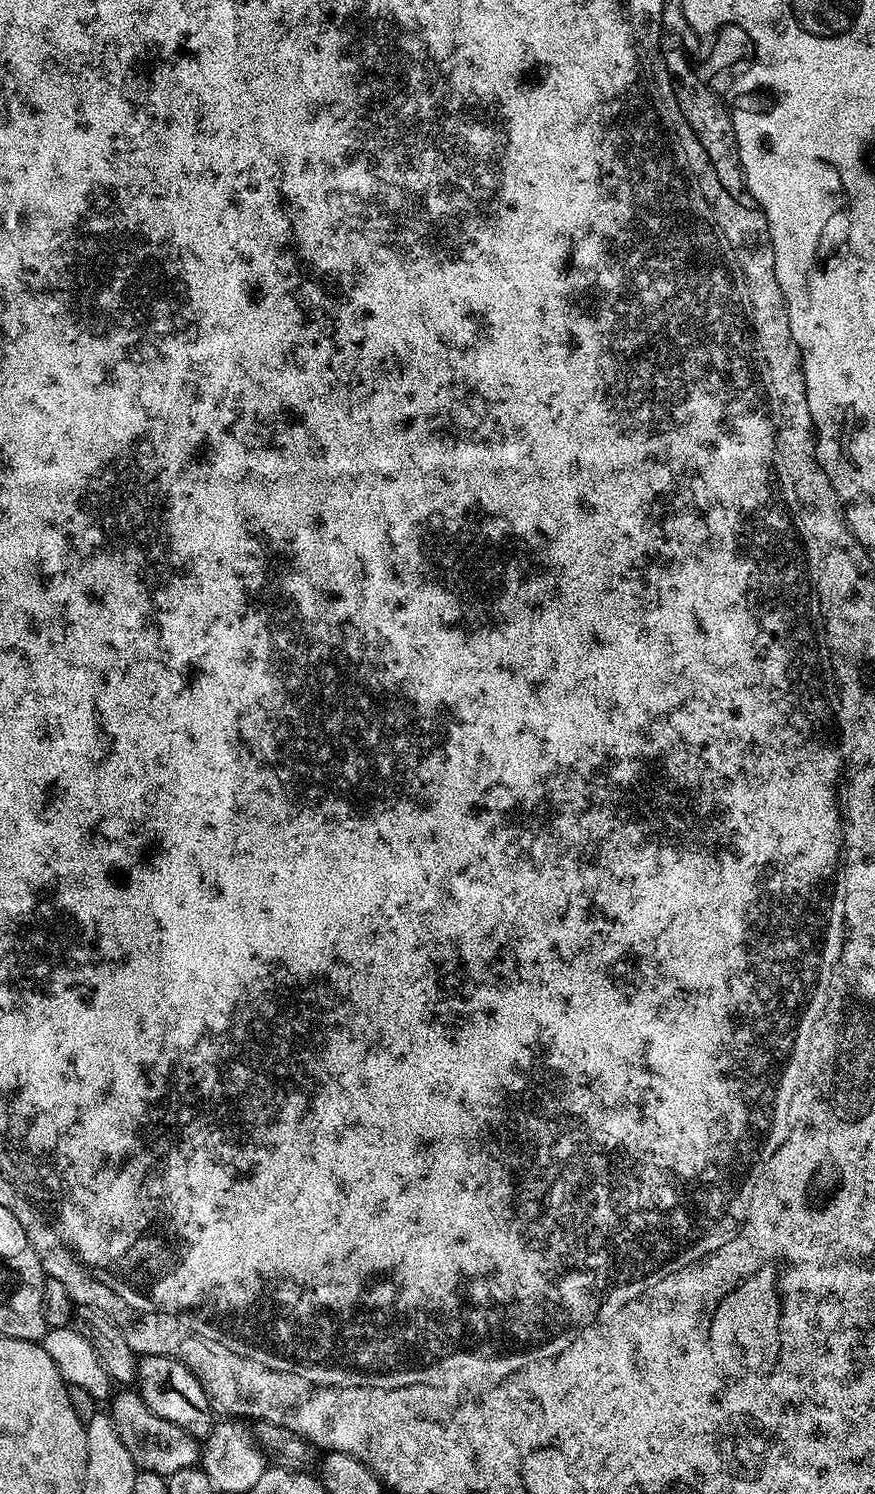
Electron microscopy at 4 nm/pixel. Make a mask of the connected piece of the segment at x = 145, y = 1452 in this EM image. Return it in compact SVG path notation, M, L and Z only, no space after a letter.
M120 1390L120 1393L118 1392L111 1397L110 1415L114 1430L118 1432L126 1450L130 1452L137 1469L158 1473L159 1476L167 1478L175 1471L197 1467L201 1450L197 1437L191 1436L189 1432L182 1430L182 1426L174 1422L166 1422L166 1418L158 1418L158 1414L154 1414L154 1410L146 1406L139 1391Z

